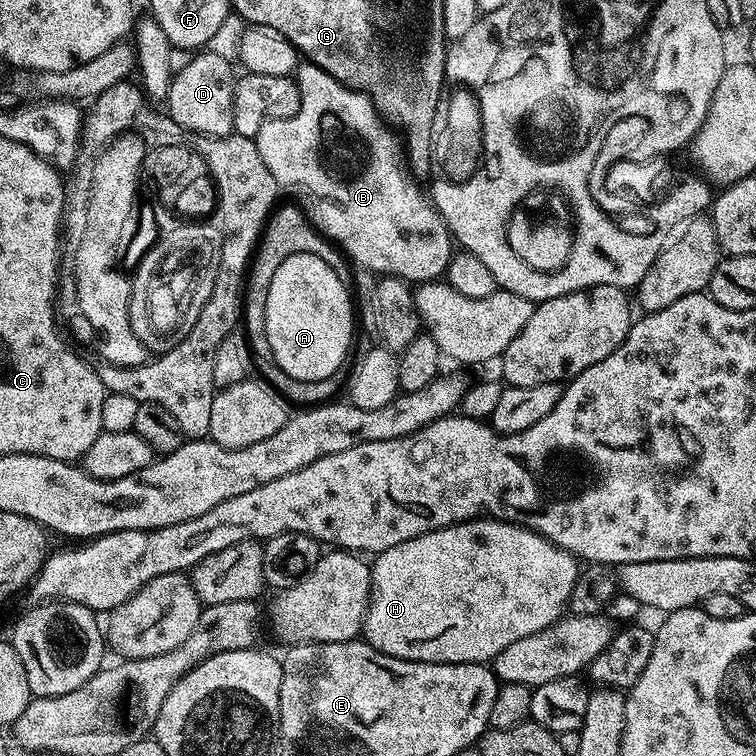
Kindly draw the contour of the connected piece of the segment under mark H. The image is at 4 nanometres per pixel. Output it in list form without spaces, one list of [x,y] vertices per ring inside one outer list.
[[[491,518],[466,520],[462,524],[452,524],[448,528],[439,528],[418,538],[410,538],[398,546],[390,546],[390,550],[379,553],[373,560],[376,561],[371,561],[370,564],[372,593],[368,595],[368,609],[364,614],[363,639],[374,650],[387,656],[417,660],[427,664],[483,664],[495,660],[499,652],[510,646],[510,642],[518,642],[518,638],[526,638],[529,634],[538,634],[538,630],[546,630],[546,626],[560,619],[565,611],[570,590],[574,590],[576,581],[582,575],[577,557],[560,550],[555,544],[549,543],[544,536],[537,532],[529,532],[517,524],[505,524]]]

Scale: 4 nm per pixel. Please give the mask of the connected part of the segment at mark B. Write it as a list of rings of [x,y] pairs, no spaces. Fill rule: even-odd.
[[[297,63],[294,79],[300,86],[300,109],[290,118],[265,120],[254,137],[258,154],[262,154],[262,162],[266,162],[266,170],[270,170],[270,174],[274,174],[277,185],[281,189],[293,188],[294,191],[301,192],[304,196],[313,196],[320,203],[314,205],[310,210],[307,209],[306,215],[312,227],[327,237],[329,241],[339,245],[353,265],[368,268],[375,274],[383,274],[385,277],[399,277],[405,282],[435,281],[437,278],[443,277],[447,273],[448,261],[451,260],[454,251],[453,237],[443,220],[440,219],[440,213],[430,203],[429,197],[425,193],[424,196],[420,193],[421,185],[411,175],[406,174],[402,167],[401,149],[400,152],[396,149],[396,140],[392,137],[394,135],[393,129],[380,117],[379,112],[372,104],[372,97],[366,95],[365,92],[355,92],[342,82],[330,78],[330,74],[326,74],[326,70],[322,70],[317,64]]]

